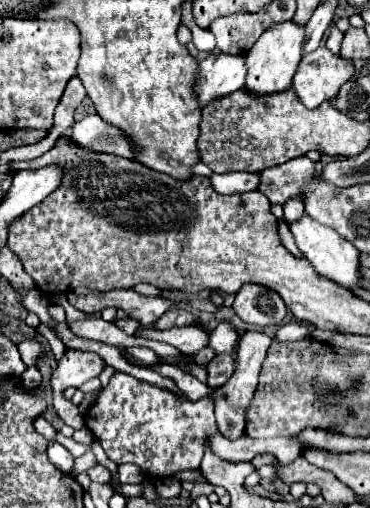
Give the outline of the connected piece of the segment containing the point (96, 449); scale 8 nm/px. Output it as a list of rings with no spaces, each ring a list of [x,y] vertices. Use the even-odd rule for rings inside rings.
[[[93,437],[93,441],[91,443],[92,451],[98,461],[99,464],[108,468],[112,473],[112,481],[114,484],[120,484],[119,479],[117,478],[117,467],[118,465],[115,462],[111,461],[107,455],[105,454],[104,450],[102,449],[99,441],[96,437]]]

